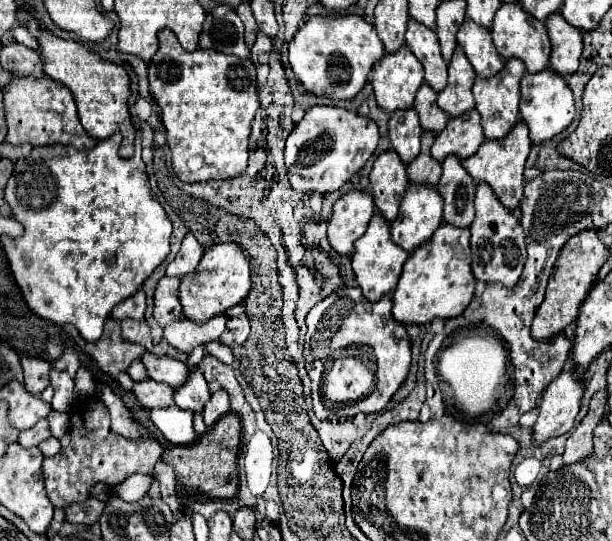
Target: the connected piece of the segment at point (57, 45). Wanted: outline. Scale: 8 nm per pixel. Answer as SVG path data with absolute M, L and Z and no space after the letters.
M33 19L33 27L35 27L35 35L39 39L39 45L41 45L43 71L47 73L47 77L57 79L59 83L63 83L71 89L71 93L75 97L75 103L77 103L79 121L81 121L83 129L95 139L103 139L103 137L109 137L115 131L119 131L123 135L123 141L121 141L121 147L119 147L119 157L129 159L133 155L135 127L131 123L129 105L127 105L129 77L127 77L125 69L115 65L115 63L109 63L109 61L101 59L85 43L53 37L35 19Z

